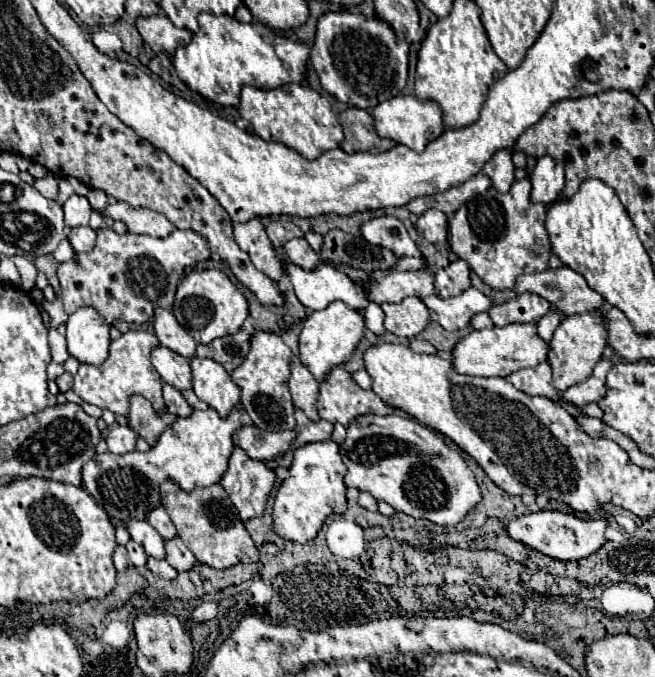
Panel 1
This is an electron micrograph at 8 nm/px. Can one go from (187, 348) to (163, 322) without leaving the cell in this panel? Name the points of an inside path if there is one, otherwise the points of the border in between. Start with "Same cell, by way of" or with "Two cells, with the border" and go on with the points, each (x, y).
Same cell, by way of (180, 333)

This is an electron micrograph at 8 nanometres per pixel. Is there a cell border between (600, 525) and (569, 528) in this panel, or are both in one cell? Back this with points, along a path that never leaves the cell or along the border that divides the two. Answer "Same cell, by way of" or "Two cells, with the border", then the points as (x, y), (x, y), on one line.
Same cell, by way of (583, 530)

